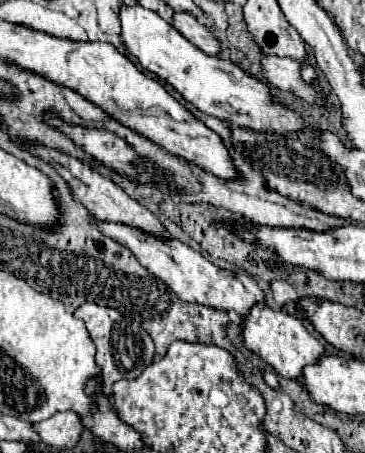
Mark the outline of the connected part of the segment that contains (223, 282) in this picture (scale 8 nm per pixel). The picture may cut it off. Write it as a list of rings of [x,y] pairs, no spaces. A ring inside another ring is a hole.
[[[92,218],[92,222],[96,224],[96,228],[100,228],[100,232],[104,232],[104,236],[116,240],[118,244],[124,244],[148,272],[164,280],[184,302],[198,302],[226,312],[236,310],[238,316],[244,318],[254,304],[260,304],[264,300],[264,292],[260,290],[254,278],[242,272],[222,270],[214,266],[200,252],[192,250],[180,240],[174,240],[174,238],[156,240],[156,236],[148,236],[148,232],[140,232],[140,228],[128,228],[128,224],[108,224],[96,218]]]

